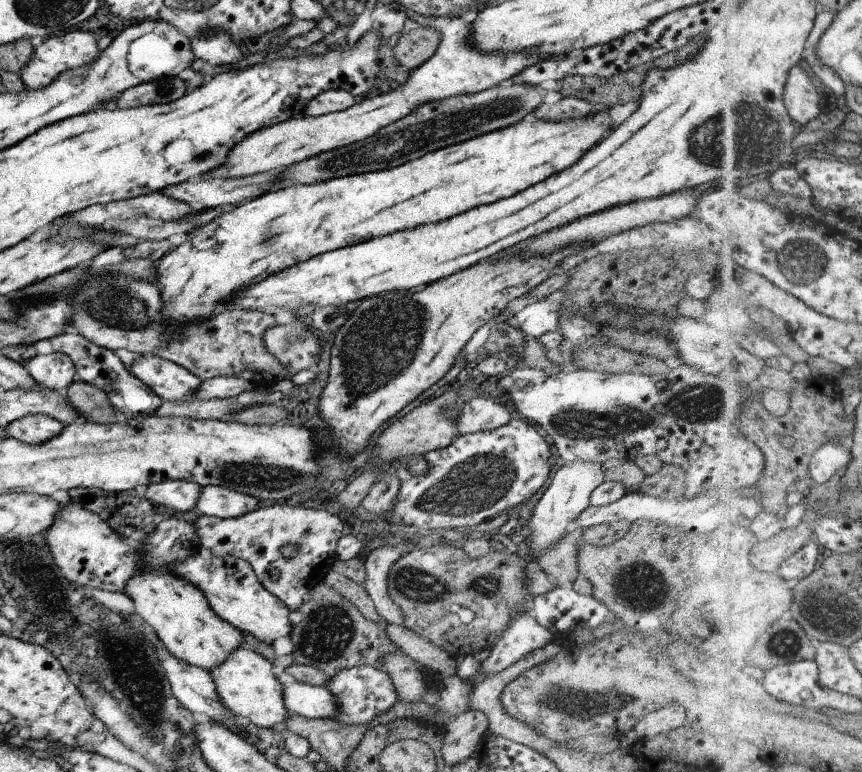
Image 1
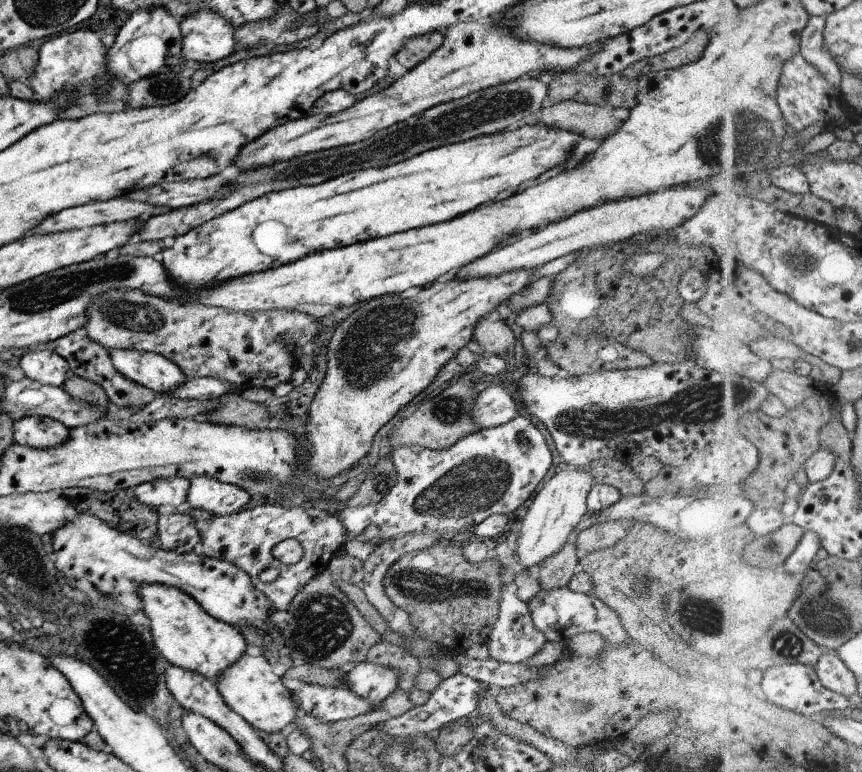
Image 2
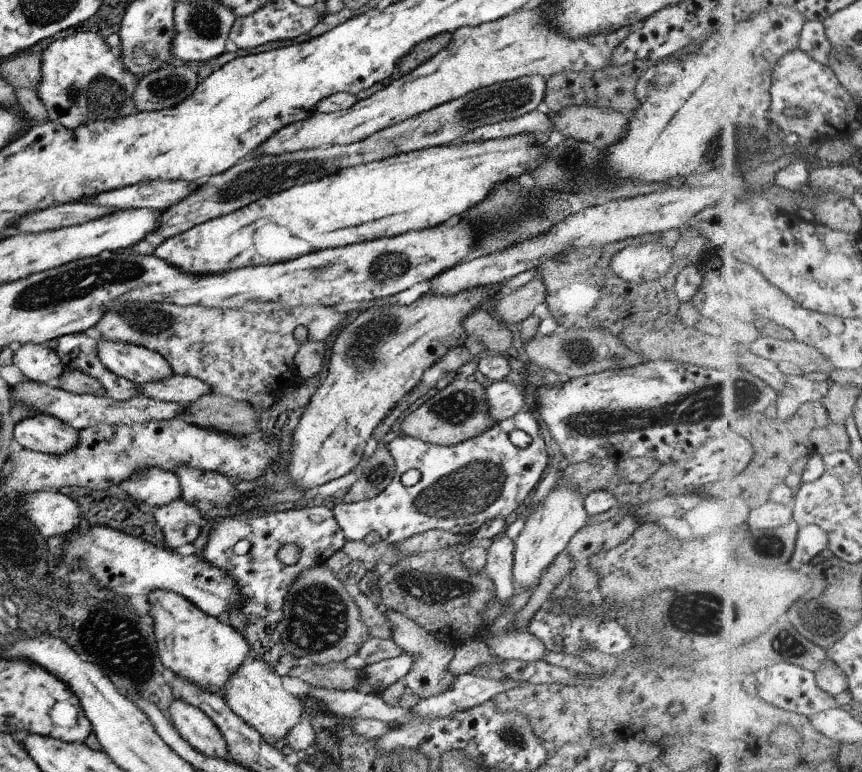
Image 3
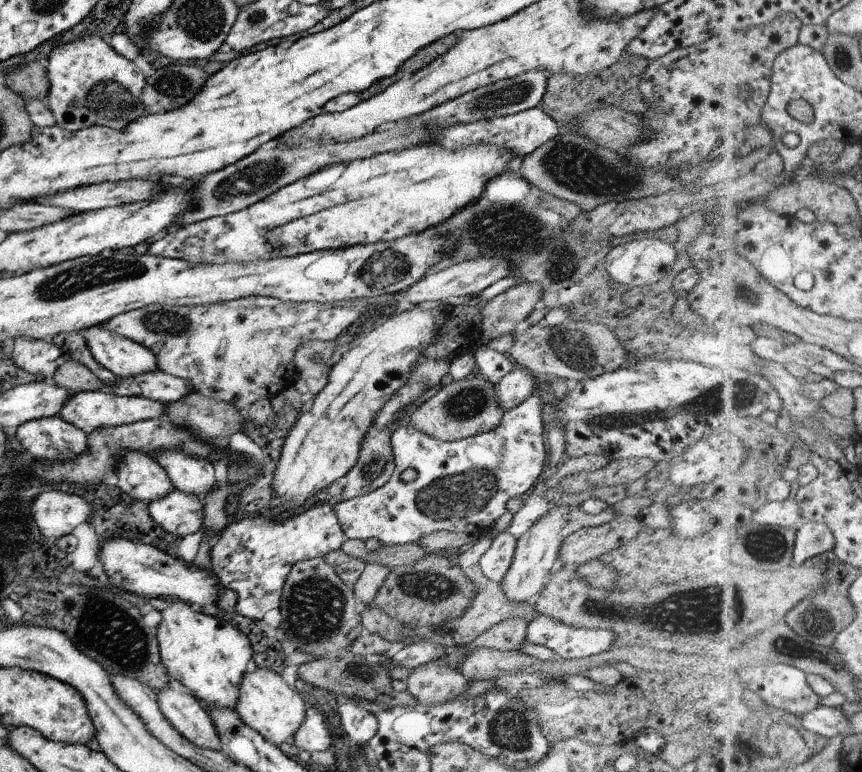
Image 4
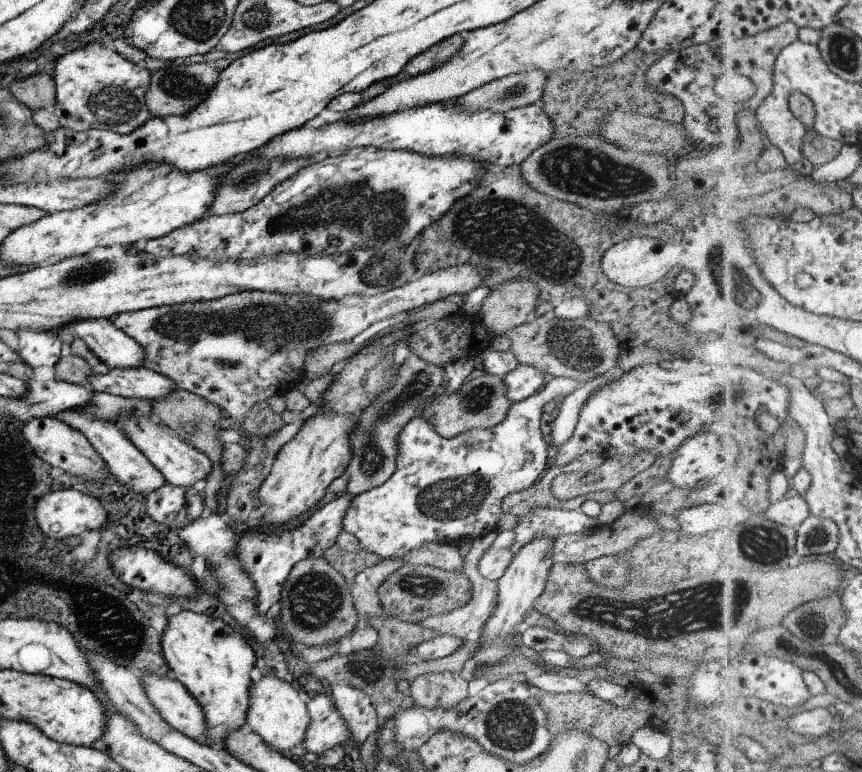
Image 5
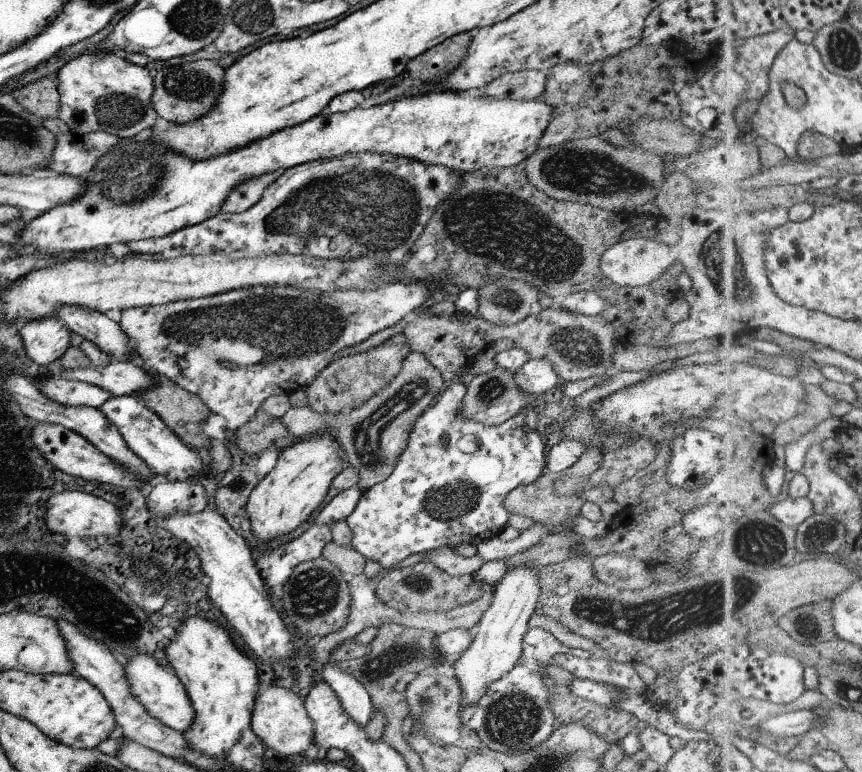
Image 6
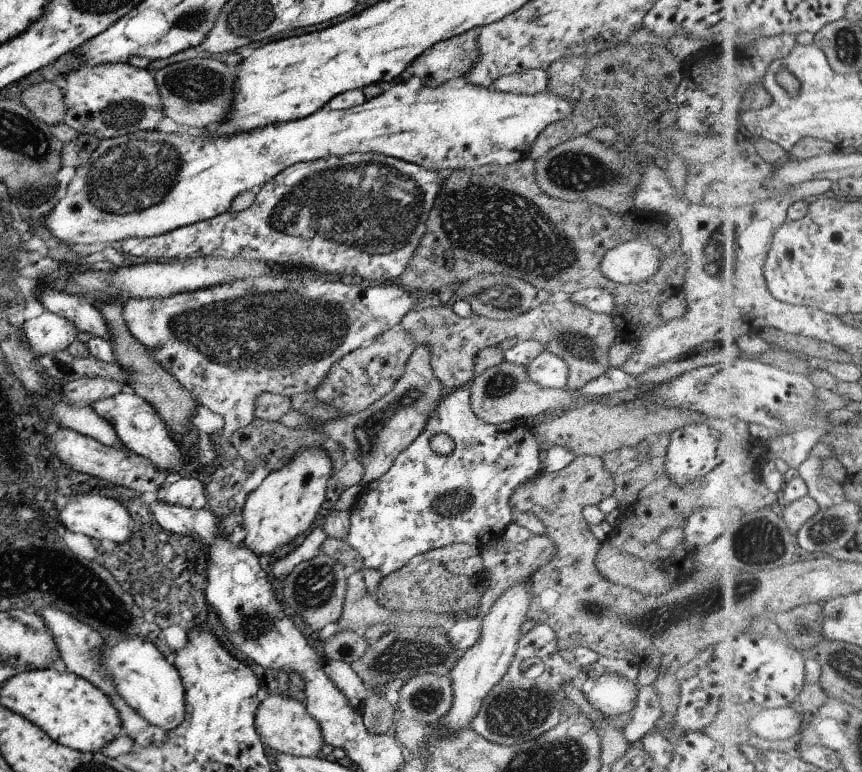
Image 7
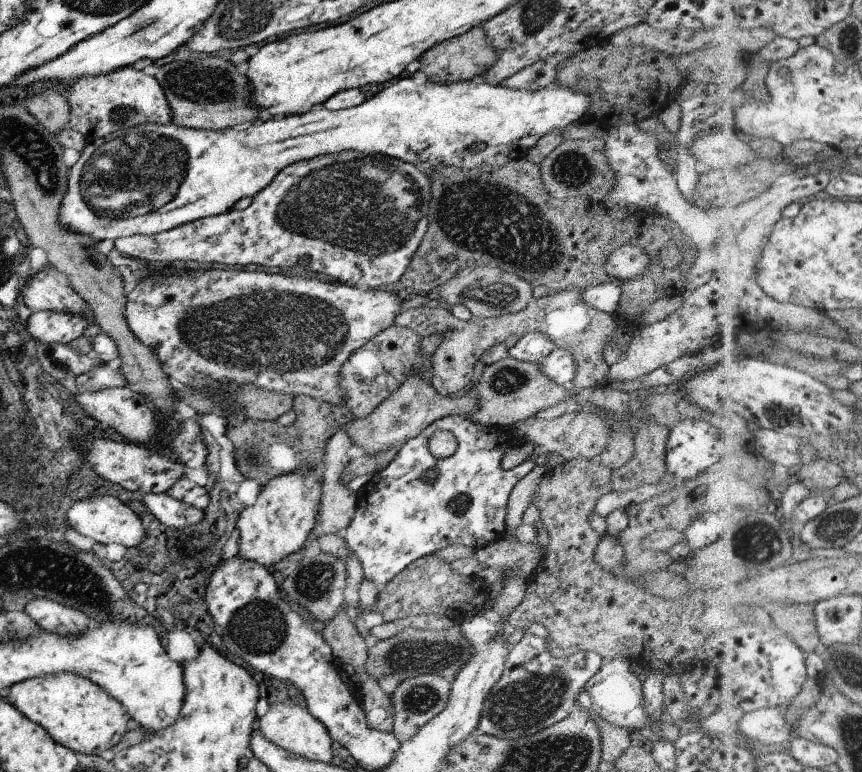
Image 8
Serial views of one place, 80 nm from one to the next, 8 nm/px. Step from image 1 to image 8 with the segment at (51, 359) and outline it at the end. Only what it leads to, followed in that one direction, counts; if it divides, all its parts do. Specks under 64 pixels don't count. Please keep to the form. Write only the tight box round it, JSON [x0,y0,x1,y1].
[27,311,87,344]

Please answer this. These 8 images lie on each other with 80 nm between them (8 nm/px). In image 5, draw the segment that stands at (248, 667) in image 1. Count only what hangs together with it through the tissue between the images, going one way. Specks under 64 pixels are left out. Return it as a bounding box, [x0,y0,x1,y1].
[245,674,309,755]

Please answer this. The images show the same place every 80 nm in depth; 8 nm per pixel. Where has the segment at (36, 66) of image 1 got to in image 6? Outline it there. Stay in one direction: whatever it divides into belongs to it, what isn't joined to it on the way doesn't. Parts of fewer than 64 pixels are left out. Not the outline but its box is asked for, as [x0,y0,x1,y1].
[57,52,157,140]

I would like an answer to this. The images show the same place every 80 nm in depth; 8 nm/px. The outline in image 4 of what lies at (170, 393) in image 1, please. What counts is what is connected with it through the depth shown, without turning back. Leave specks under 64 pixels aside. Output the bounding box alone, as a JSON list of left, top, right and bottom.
[85,325,159,377]

